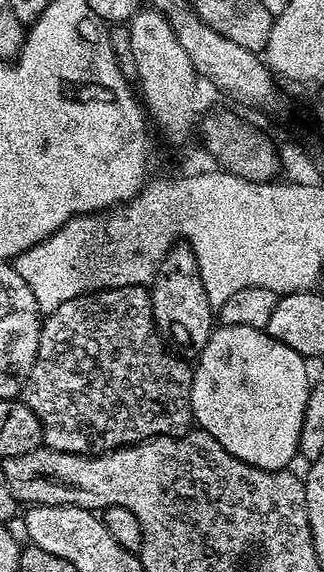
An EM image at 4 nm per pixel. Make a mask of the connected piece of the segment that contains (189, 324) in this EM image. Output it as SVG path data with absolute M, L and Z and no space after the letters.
M186 241L173 243L170 250L165 253L164 259L156 268L156 277L150 284L150 294L157 332L181 356L199 356L200 350L204 348L214 330L214 309L206 297L194 249Z

